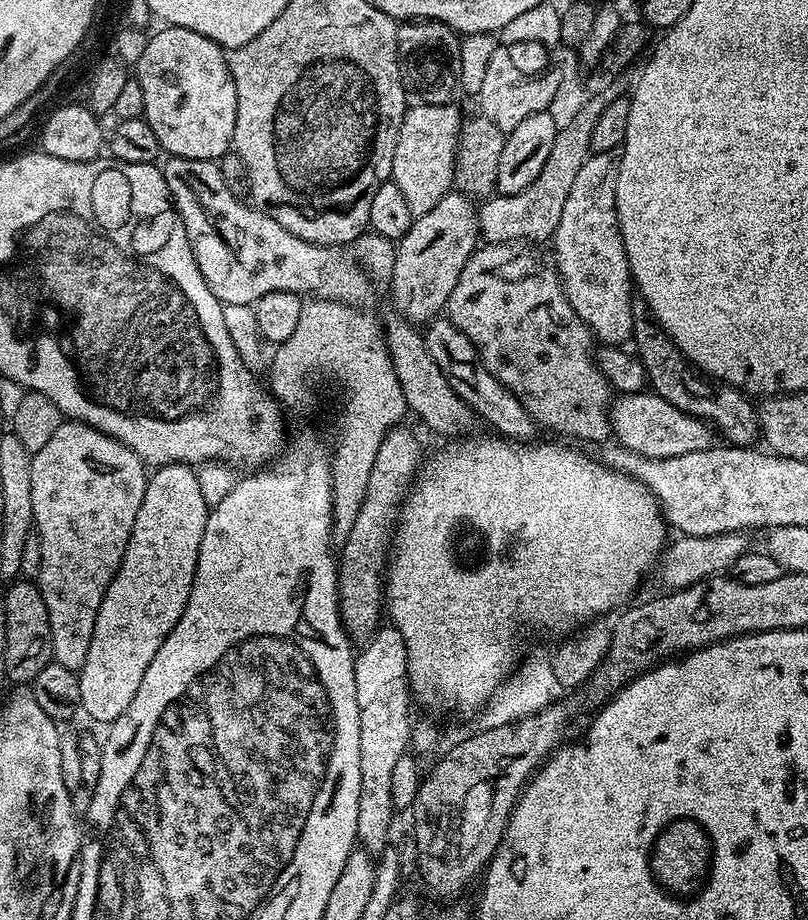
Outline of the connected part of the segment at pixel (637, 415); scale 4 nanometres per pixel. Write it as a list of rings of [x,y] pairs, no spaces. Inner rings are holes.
[[[651,390],[625,392],[613,399],[610,404],[610,419],[611,435],[615,443],[646,458],[678,458],[678,454],[694,454],[694,450],[713,447],[718,440],[717,433],[705,420],[678,410],[678,406],[670,406],[666,398]]]

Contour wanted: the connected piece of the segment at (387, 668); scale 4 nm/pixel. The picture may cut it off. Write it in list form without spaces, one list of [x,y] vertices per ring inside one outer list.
[[[381,626],[374,638],[359,649],[354,682],[360,711],[358,750],[362,770],[356,839],[369,853],[379,854],[388,845],[387,830],[397,811],[390,798],[390,778],[398,758],[409,751],[414,723],[414,716],[411,716],[414,700],[408,682],[408,651],[397,628]]]

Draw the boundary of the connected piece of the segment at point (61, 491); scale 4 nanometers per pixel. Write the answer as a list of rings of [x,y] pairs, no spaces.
[[[65,419],[54,430],[54,435],[48,439],[46,446],[35,449],[32,452],[32,465],[30,466],[30,498],[34,501],[34,535],[40,539],[42,546],[42,566],[35,583],[42,594],[42,602],[46,602],[46,614],[50,618],[50,634],[52,639],[52,659],[57,664],[66,666],[70,671],[79,673],[81,666],[86,662],[86,654],[90,651],[90,638],[94,638],[94,621],[98,618],[98,606],[102,606],[102,598],[122,562],[122,554],[126,554],[126,542],[130,542],[130,530],[134,530],[134,518],[138,518],[138,509],[142,507],[142,498],[146,494],[146,486],[150,472],[144,460],[130,450],[122,442],[118,442],[112,436],[98,431],[94,426],[82,424],[78,420]]]

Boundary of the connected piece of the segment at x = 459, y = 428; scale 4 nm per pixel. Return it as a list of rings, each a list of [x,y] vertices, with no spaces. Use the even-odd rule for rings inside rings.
[[[399,314],[393,315],[393,317],[389,324],[383,325],[384,341],[388,344],[388,353],[392,359],[394,374],[398,378],[398,386],[402,388],[402,394],[408,403],[409,413],[413,417],[416,415],[430,431],[437,432],[440,436],[456,436],[459,432],[466,431],[471,426],[472,420],[474,421],[474,413],[466,402],[462,402],[458,398],[458,394],[454,394],[450,382],[446,382],[446,374],[442,374],[442,370],[438,370],[438,362],[434,362],[434,358],[430,358],[430,350],[426,350],[426,342],[421,329],[415,324],[408,323]]]

